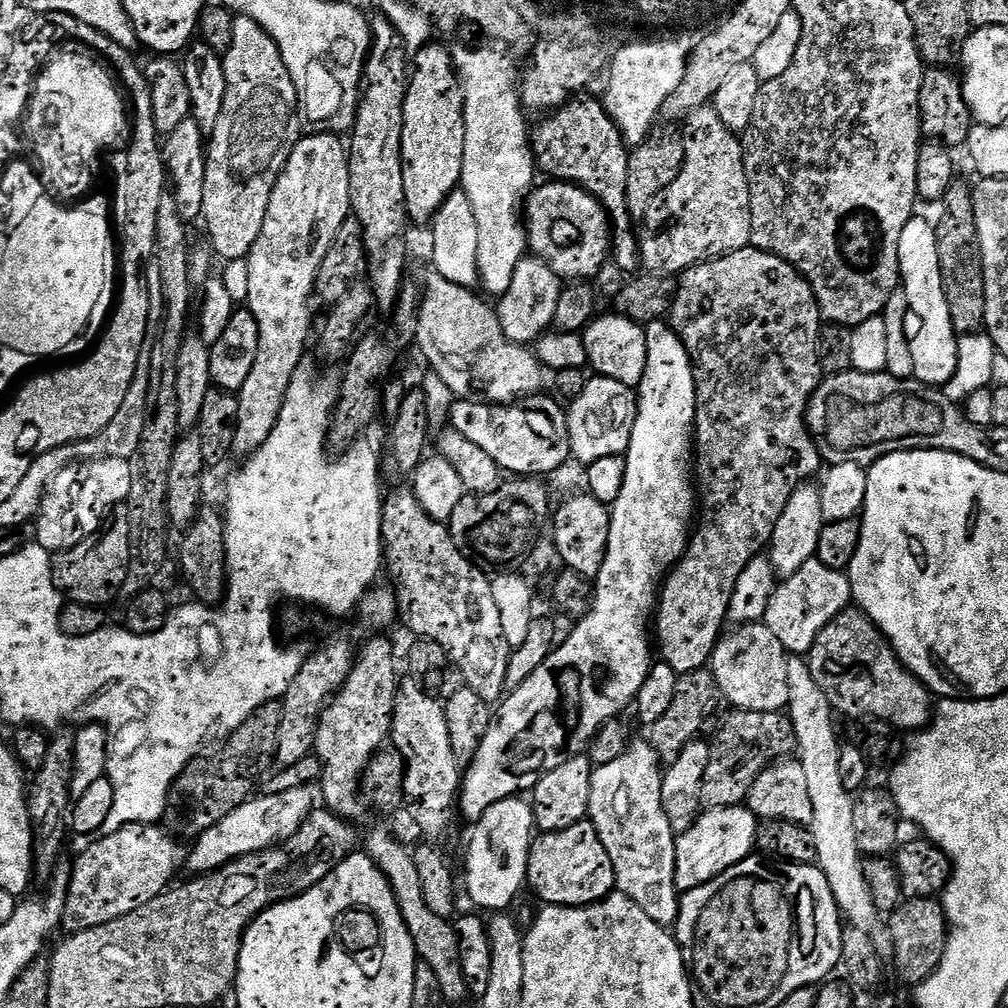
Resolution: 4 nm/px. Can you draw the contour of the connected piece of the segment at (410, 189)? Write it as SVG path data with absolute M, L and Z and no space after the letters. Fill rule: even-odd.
M429 42L415 53L410 68L408 93L404 99L404 125L402 126L402 186L406 198L406 210L413 225L427 225L436 217L436 211L446 202L451 192L460 188L462 158L466 150L466 126L464 125L464 91L460 89L460 77L452 63L452 53L446 47Z

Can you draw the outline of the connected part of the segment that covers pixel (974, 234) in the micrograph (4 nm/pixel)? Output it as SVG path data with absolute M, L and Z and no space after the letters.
M960 180L953 181L943 196L942 206L942 216L935 225L939 240L939 265L942 268L946 300L950 303L951 322L954 323L957 335L979 333L985 320L985 274L971 185Z

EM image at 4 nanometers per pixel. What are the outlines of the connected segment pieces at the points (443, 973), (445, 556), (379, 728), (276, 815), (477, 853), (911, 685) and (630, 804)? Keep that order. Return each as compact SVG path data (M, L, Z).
M376 828L368 837L363 837L363 851L382 870L382 874L390 882L394 898L402 918L406 922L406 930L410 930L410 938L416 947L417 957L426 966L434 970L441 986L441 995L445 1001L469 999L466 978L462 978L462 958L458 958L458 938L455 927L449 921L438 918L430 906L426 906L426 894L422 894L422 878L418 878L418 866L415 855L400 840L392 837L388 828Z
M396 486L392 493L383 497L384 509L382 510L382 538L384 539L384 558L383 563L386 565L386 572L392 575L390 581L391 587L394 589L397 598L397 606L399 608L399 619L403 622L410 631L413 632L413 637L423 638L425 640L433 640L438 642L438 646L442 646L448 652L452 663L459 668L460 673L464 676L464 682L467 687L474 689L478 694L478 698L482 698L489 704L495 705L497 701L505 695L506 692L506 668L508 666L508 658L510 649L506 638L502 634L502 618L498 615L498 605L494 602L494 594L492 593L492 581L486 575L483 576L481 569L473 564L471 560L467 560L458 550L458 546L454 546L452 535L448 532L447 523L430 518L430 514L426 514L426 510L422 510L422 502L418 502L415 491L408 486Z
M380 634L373 635L373 640L364 644L364 649L359 649L352 665L352 672L343 688L332 697L327 708L320 716L320 725L316 731L316 746L314 755L324 763L324 773L318 781L318 792L324 795L323 807L335 816L349 822L357 822L364 816L366 804L361 799L360 778L373 756L385 747L392 730L392 711L396 705L398 679L396 680L396 660L392 657L392 644L383 640Z
M307 787L298 790L286 790L282 794L270 794L269 796L263 794L253 795L242 806L230 810L230 814L226 814L226 818L222 818L222 822L210 826L210 830L206 830L200 836L195 837L193 844L196 845L191 845L186 861L187 871L192 871L192 874L218 872L224 865L230 864L238 858L249 856L255 852L265 852L267 848L275 848L277 844L288 840L300 829L302 822L314 810L312 792L313 789Z
M527 799L503 800L480 820L475 821L472 837L468 840L468 853L464 856L462 884L468 887L468 896L480 908L489 908L492 914L500 914L516 900L520 891L525 891L528 878L528 855L534 839L532 805Z
M850 606L838 618L834 618L814 638L814 646L807 654L810 674L814 674L814 682L818 682L818 690L826 694L833 713L864 719L864 722L881 720L897 730L908 734L921 728L927 728L934 715L934 696L924 683L914 676L910 669L896 657L896 651L888 643L879 626L855 606Z
M633 739L622 758L614 758L614 762L606 762L593 771L587 819L592 821L594 830L598 830L598 838L602 838L602 846L606 846L610 862L614 862L618 891L638 906L642 906L642 911L654 918L654 922L671 929L680 913L682 894L674 882L677 833L673 832L670 821L666 819L666 810L662 810L663 781L662 765L651 743L647 739Z

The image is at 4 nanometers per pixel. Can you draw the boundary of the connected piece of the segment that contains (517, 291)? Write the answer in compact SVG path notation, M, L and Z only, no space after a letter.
M525 255L514 270L510 288L498 300L500 326L510 342L531 345L552 328L554 310L558 307L558 294L562 287L559 276L539 256Z

